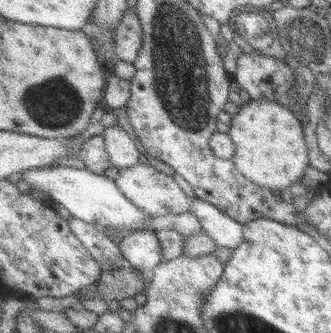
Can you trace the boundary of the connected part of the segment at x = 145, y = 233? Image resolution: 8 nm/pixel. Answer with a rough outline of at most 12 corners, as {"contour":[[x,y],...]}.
{"contour":[[153,230],[124,231],[120,256],[148,274],[160,264]]}

